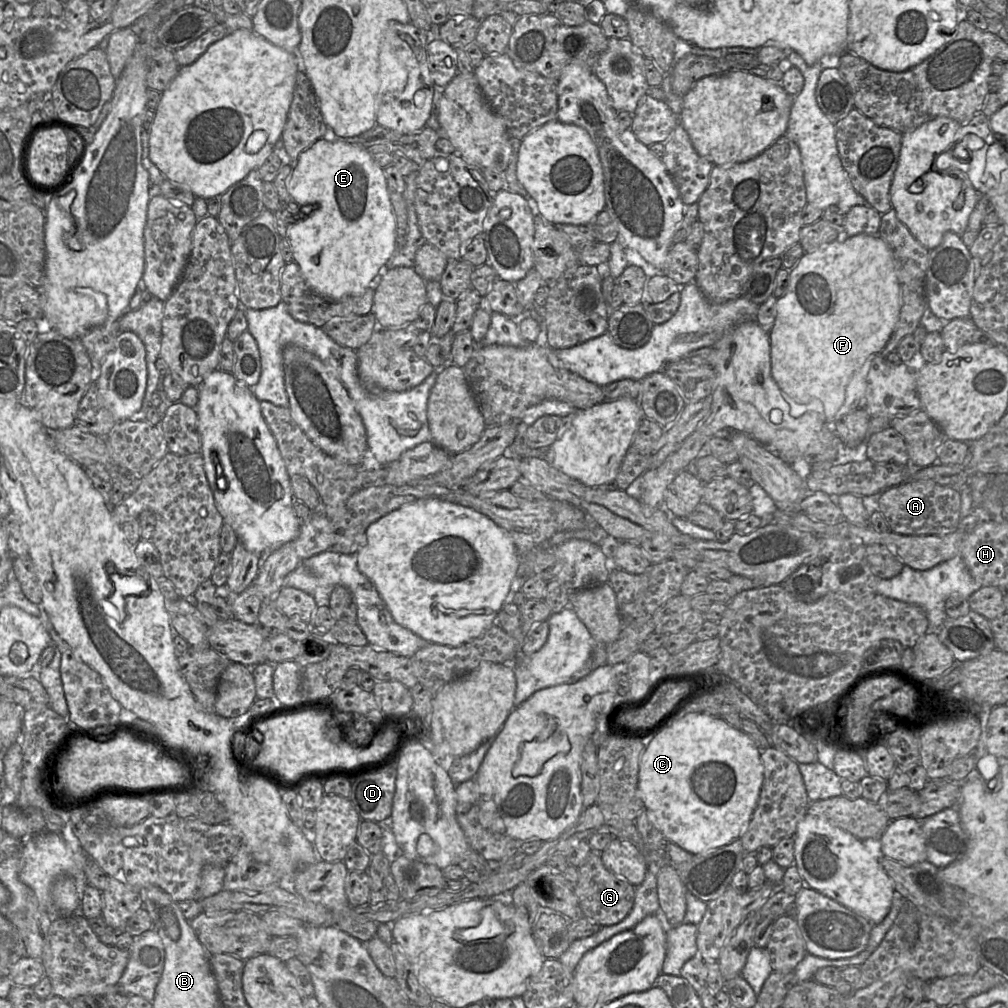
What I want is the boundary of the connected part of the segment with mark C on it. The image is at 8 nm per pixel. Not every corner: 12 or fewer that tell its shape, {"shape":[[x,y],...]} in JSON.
{"shape":[[722,718],[653,733],[637,790],[692,855],[735,841],[764,778]]}

